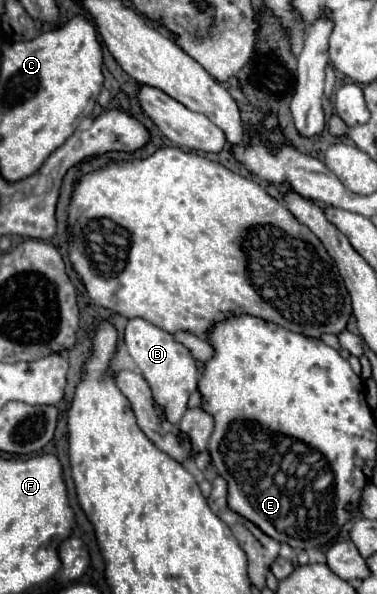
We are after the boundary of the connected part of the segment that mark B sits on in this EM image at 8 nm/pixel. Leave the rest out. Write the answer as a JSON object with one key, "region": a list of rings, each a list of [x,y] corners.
{"region":[[[139,317],[129,319],[123,339],[125,339],[125,347],[127,347],[129,355],[133,357],[133,361],[141,369],[143,377],[147,379],[147,383],[153,391],[155,403],[163,405],[167,419],[173,425],[177,425],[181,421],[183,413],[187,411],[189,395],[197,389],[199,371],[197,371],[197,363],[195,363],[191,351],[185,345],[177,343],[171,333],[167,333],[167,331],[155,327],[153,323],[139,319]]]}

